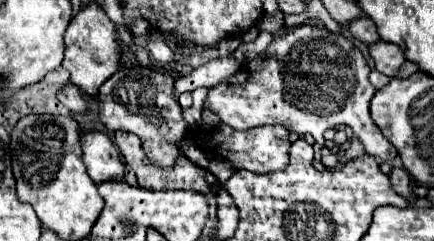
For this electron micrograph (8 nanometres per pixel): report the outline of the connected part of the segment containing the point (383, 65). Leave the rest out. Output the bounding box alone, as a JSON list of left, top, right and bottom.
[369,40,405,78]

